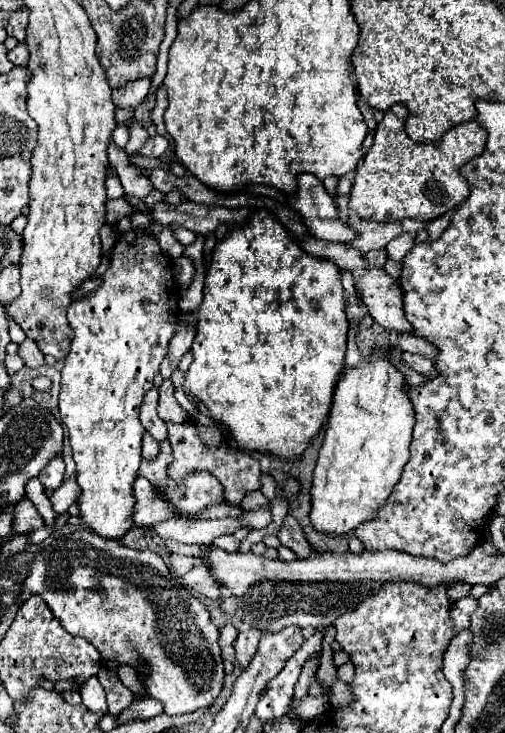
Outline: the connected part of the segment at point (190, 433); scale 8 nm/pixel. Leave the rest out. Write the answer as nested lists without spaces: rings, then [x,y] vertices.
[[[196,421],[166,423],[166,425],[168,425],[168,433],[170,433],[172,455],[174,455],[174,461],[168,467],[168,477],[176,485],[180,485],[188,473],[208,471],[208,473],[212,473],[220,481],[220,485],[224,489],[224,499],[232,507],[240,507],[240,501],[248,493],[260,489],[262,471],[260,471],[258,459],[254,459],[252,455],[246,455],[246,453],[240,453],[240,451],[232,449],[228,445],[228,441],[224,439],[222,431],[218,431],[214,437],[200,437],[200,433],[196,429],[196,425],[200,425],[200,423],[196,423]]]

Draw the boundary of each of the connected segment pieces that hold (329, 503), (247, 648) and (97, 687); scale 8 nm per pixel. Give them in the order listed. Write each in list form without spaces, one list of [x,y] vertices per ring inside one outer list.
[[[390,351],[368,357],[362,367],[346,367],[342,379],[336,385],[334,403],[328,417],[324,443],[314,469],[312,481],[312,511],[310,521],[316,531],[332,537],[346,537],[354,533],[362,523],[376,517],[378,509],[386,505],[394,485],[400,481],[402,469],[410,457],[410,441],[414,427],[414,409],[406,397],[404,375],[390,363]]]
[[[248,629],[248,631],[242,631],[236,641],[234,641],[234,651],[236,651],[236,661],[246,667],[254,653],[256,653],[256,647],[258,647],[258,641],[260,641],[262,633],[258,629]]]
[[[90,677],[90,681],[86,681],[86,685],[80,689],[80,695],[82,695],[82,705],[86,705],[88,711],[108,713],[104,687],[100,685],[100,681],[96,677]]]

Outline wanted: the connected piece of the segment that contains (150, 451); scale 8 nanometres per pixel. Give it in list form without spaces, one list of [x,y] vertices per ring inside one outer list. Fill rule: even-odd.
[[[146,432],[142,441],[142,457],[144,459],[155,459],[159,453],[159,444],[157,441]]]

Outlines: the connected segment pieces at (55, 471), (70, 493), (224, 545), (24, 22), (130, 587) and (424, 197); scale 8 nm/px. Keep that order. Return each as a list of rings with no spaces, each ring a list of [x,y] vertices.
[[[56,455],[54,459],[50,459],[50,463],[46,465],[46,469],[42,469],[40,483],[44,487],[56,489],[62,483],[62,479],[64,479],[64,471],[66,471],[66,465],[62,461],[62,455]]]
[[[74,477],[66,479],[66,481],[52,493],[52,497],[50,497],[52,509],[54,509],[56,515],[66,513],[68,507],[70,507],[72,503],[76,503],[76,499],[78,499],[78,485],[74,485]]]
[[[224,535],[224,537],[218,537],[218,539],[214,539],[214,541],[212,541],[212,545],[214,545],[214,547],[218,547],[218,549],[222,549],[222,551],[234,553],[234,551],[238,551],[238,545],[240,545],[240,541],[238,541],[234,535]]]
[[[20,9],[12,13],[6,25],[6,33],[14,37],[18,43],[22,43],[26,39],[26,27],[28,27],[28,9]]]
[[[60,531],[54,543],[40,551],[30,567],[30,575],[22,585],[22,593],[16,603],[20,605],[26,597],[38,593],[52,609],[56,619],[72,635],[90,641],[100,657],[102,665],[116,669],[120,663],[134,667],[134,647],[140,649],[142,657],[150,661],[152,673],[146,681],[146,691],[150,697],[162,701],[166,715],[188,715],[206,709],[222,691],[224,667],[218,647],[218,627],[210,621],[210,613],[184,585],[180,585],[168,571],[160,555],[146,551],[136,551],[124,545],[114,545],[112,541],[102,541],[96,533],[82,531]]]
[[[394,105],[384,113],[374,133],[374,145],[356,169],[356,179],[350,191],[350,209],[362,219],[372,221],[402,221],[414,219],[432,221],[450,209],[456,209],[470,193],[460,167],[470,159],[482,155],[486,147],[486,131],[476,121],[466,121],[452,127],[436,143],[414,143],[406,131],[404,121],[408,109]]]

